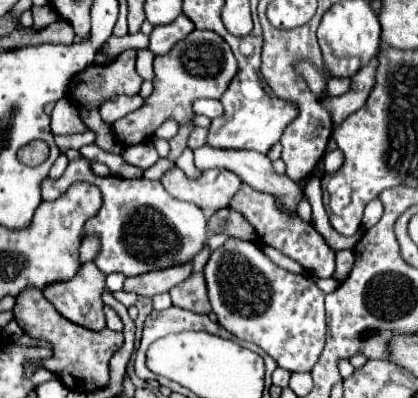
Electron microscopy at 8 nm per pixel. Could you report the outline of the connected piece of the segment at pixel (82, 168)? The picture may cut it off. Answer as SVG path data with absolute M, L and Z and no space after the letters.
M84 157L72 159L60 179L44 179L40 185L44 201L56 201L66 193L66 189L76 183L86 181L102 191L104 203L98 215L86 221L86 237L98 235L102 249L96 257L96 265L104 273L120 271L126 277L142 275L154 269L166 269L172 265L182 265L192 261L206 245L206 217L190 203L178 201L168 195L160 181L148 179L124 179L124 177L98 177L90 169L90 161Z

